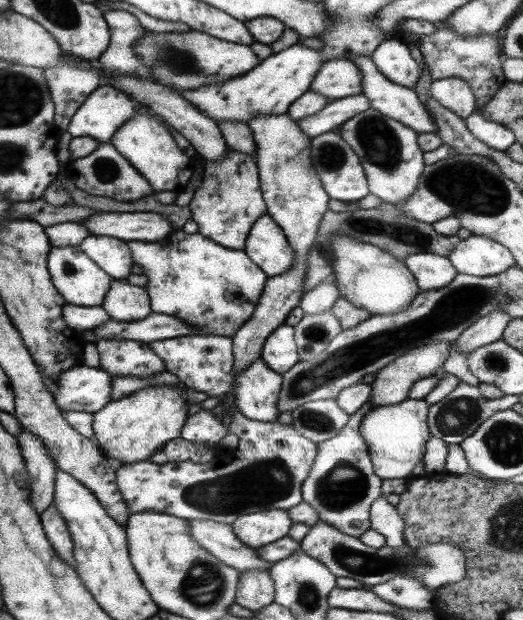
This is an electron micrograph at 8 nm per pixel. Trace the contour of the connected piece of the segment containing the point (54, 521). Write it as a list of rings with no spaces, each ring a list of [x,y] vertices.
[[[55,505],[47,507],[40,516],[40,522],[44,527],[47,539],[51,541],[53,549],[59,557],[72,567],[76,566],[74,556],[74,544],[71,539],[67,524]]]

